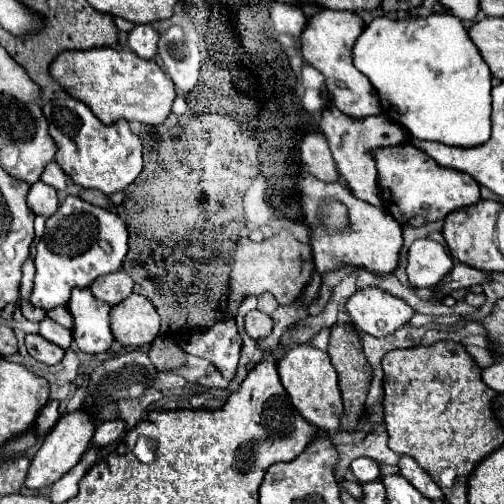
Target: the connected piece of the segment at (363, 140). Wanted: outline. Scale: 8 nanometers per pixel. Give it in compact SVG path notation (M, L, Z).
M334 106L326 108L322 112L320 120L320 130L326 134L332 156L338 166L338 174L342 176L346 188L360 200L372 204L372 206L382 206L378 184L376 184L376 164L370 158L372 146L392 146L392 144L402 144L406 142L406 132L390 122L386 116L370 116L364 120L352 120L350 116L344 116L338 112Z

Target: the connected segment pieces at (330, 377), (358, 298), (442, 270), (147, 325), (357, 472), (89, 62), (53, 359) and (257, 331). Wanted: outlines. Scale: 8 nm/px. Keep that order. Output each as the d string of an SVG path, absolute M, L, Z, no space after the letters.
M296 346L286 352L286 356L278 362L278 374L282 378L282 384L286 392L290 394L290 400L294 408L308 420L312 426L316 426L320 432L334 434L340 428L340 418L344 414L344 404L338 388L338 376L334 366L330 364L328 352L322 352L314 346Z
M372 286L348 298L346 308L352 322L370 336L388 336L414 316L414 308L404 300Z
M422 238L408 248L406 274L410 286L434 288L450 270L454 262L448 252L434 240Z
M130 294L110 310L110 328L124 346L150 344L160 330L160 316L152 302L140 294Z
M356 458L352 462L352 472L362 484L372 482L372 480L380 478L380 464L372 458Z
M94 48L94 50L80 50L80 52L62 52L54 62L52 62L52 78L62 84L62 88L82 100L104 124L112 124L120 118L132 122L138 120L142 124L162 124L166 116L170 114L172 102L176 98L176 90L172 80L162 72L162 68L154 60L142 60L130 50L114 50L114 48Z
M28 334L26 348L28 348L28 354L42 364L58 364L64 358L64 350L60 346L44 340L40 334Z
M252 310L246 314L246 334L254 340L266 338L272 332L272 318L260 310Z

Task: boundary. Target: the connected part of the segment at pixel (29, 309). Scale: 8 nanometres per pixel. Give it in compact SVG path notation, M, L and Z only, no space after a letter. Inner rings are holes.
M19 300L23 316L32 322L41 322L46 318L47 312L43 309L33 307L28 301Z

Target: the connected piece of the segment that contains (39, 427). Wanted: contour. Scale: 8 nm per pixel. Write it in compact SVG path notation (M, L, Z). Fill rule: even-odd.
M52 400L52 402L48 402L40 410L40 416L36 418L36 432L38 432L38 436L44 436L58 422L58 418L60 418L60 414L58 414L58 402Z

